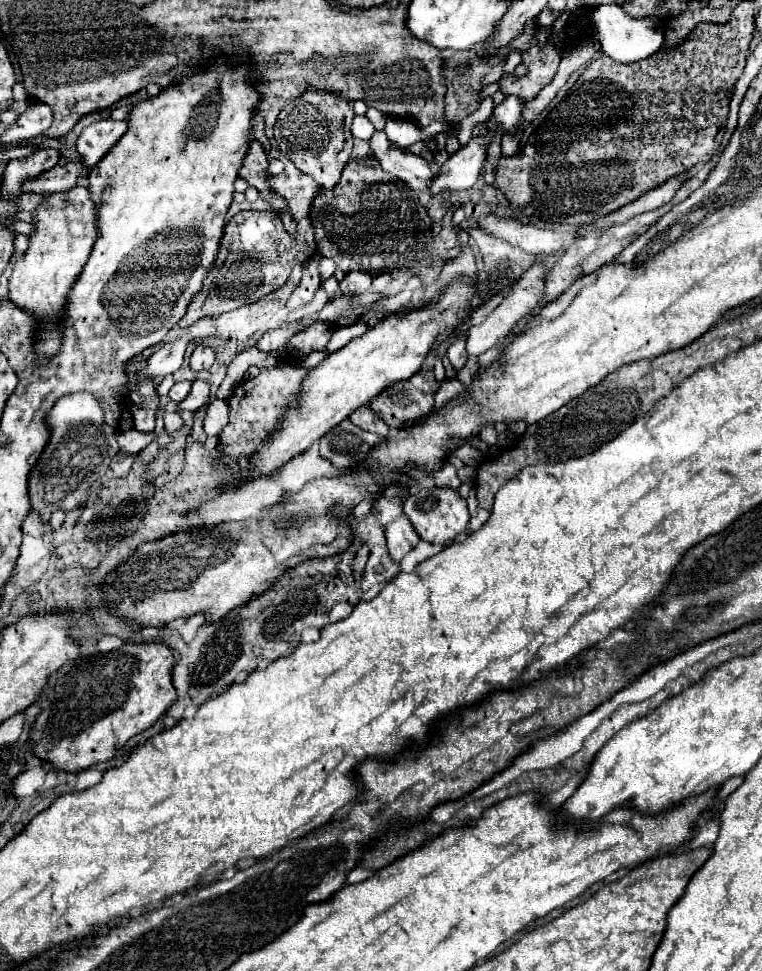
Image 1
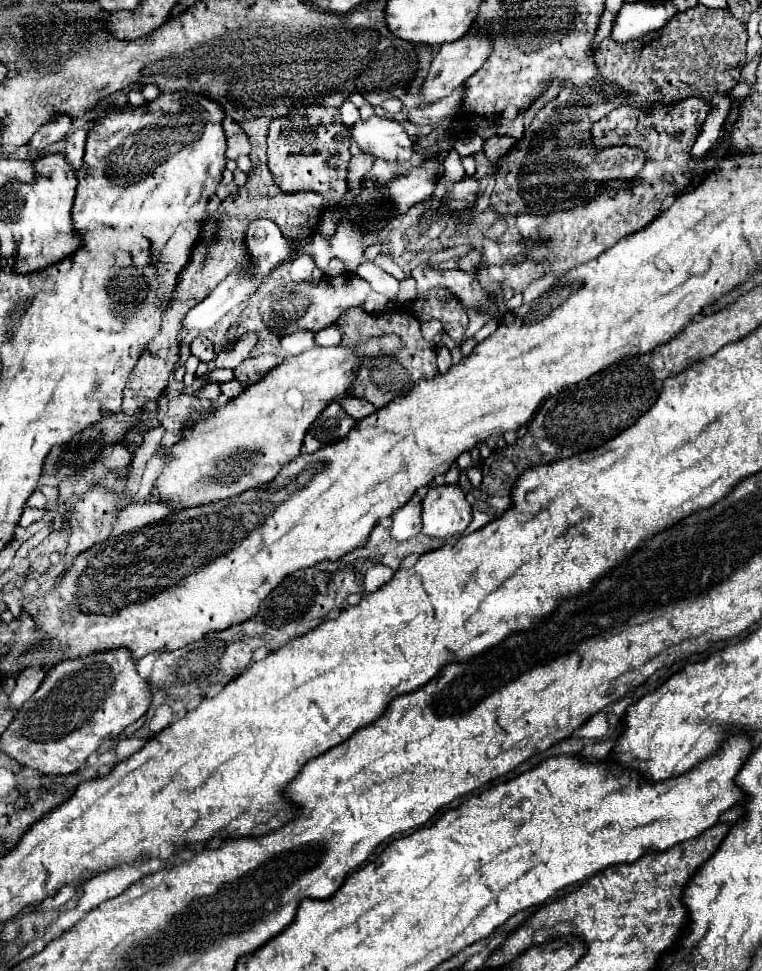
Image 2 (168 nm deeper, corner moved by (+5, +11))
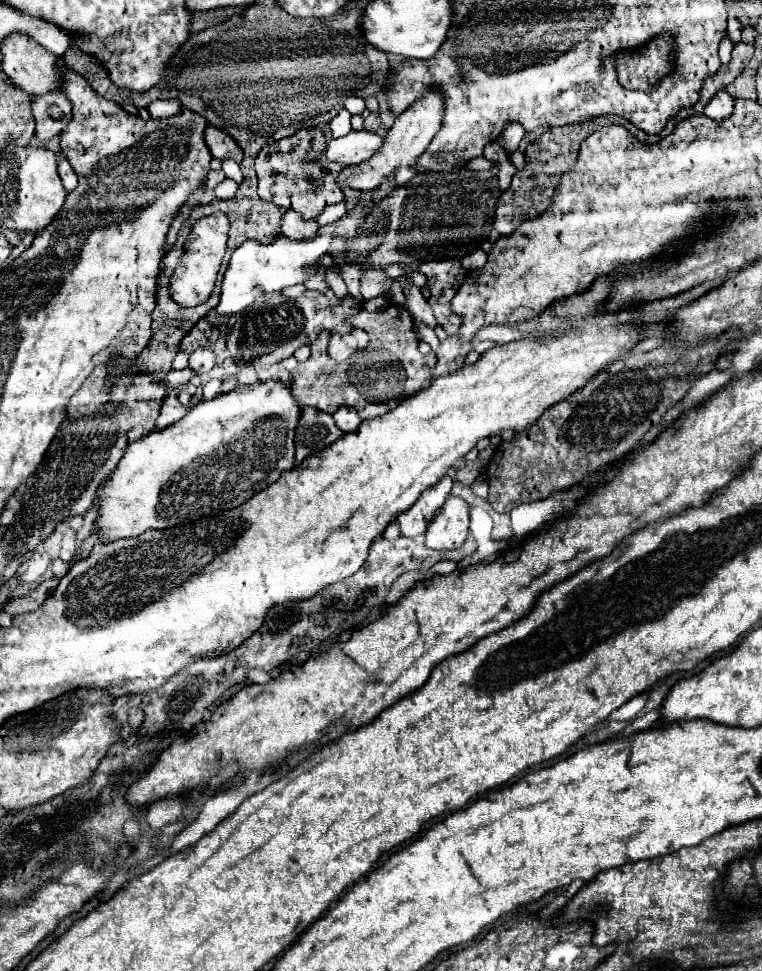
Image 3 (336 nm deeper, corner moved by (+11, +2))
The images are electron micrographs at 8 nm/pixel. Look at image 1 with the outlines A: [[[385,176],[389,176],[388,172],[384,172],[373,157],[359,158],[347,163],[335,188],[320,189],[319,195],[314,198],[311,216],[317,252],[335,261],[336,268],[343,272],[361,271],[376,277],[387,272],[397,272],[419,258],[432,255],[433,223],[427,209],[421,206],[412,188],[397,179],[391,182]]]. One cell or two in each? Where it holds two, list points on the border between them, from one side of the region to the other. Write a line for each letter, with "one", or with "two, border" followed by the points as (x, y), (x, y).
A: one

